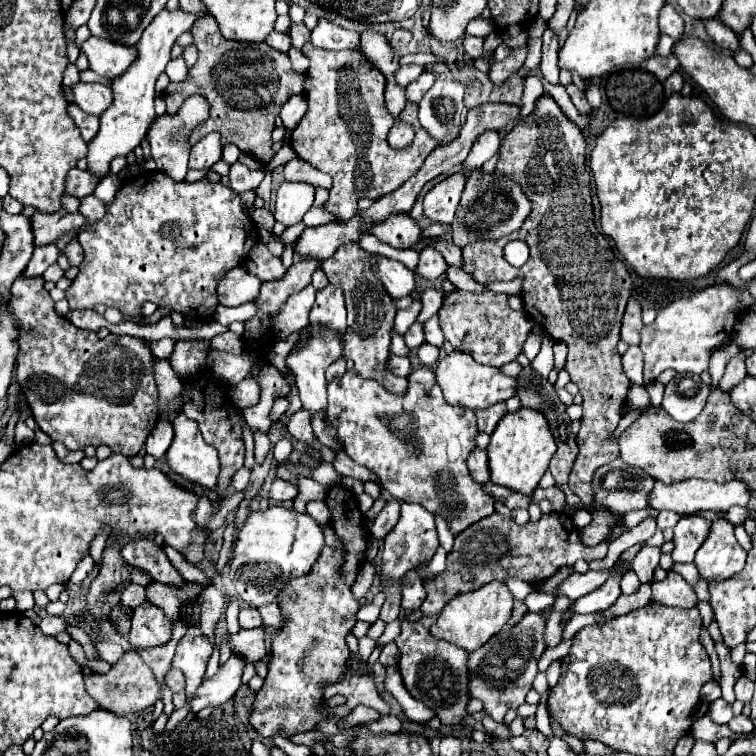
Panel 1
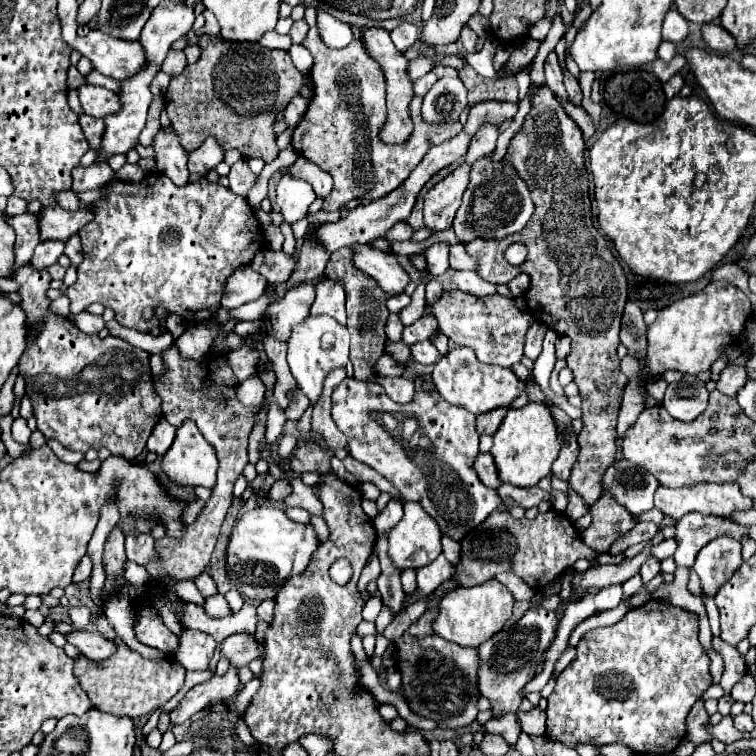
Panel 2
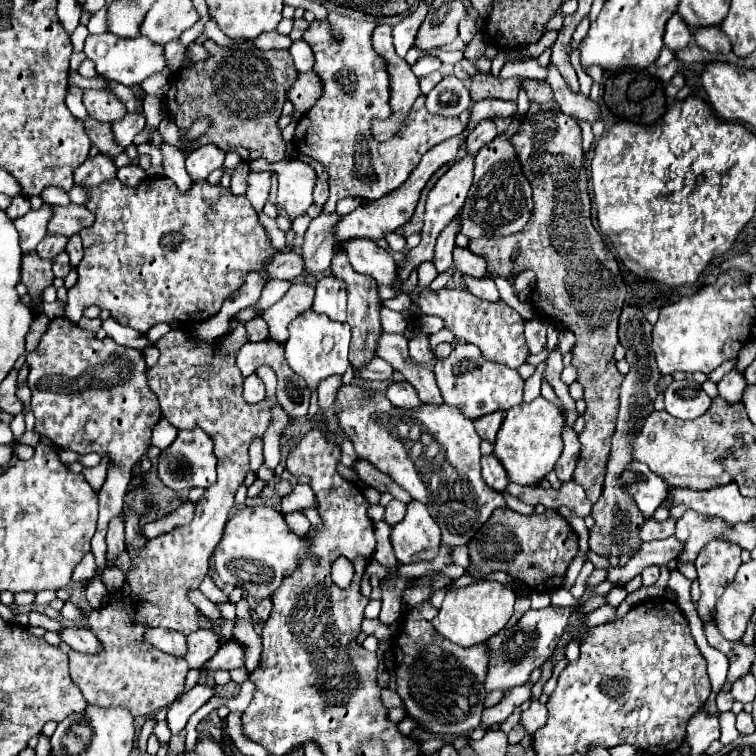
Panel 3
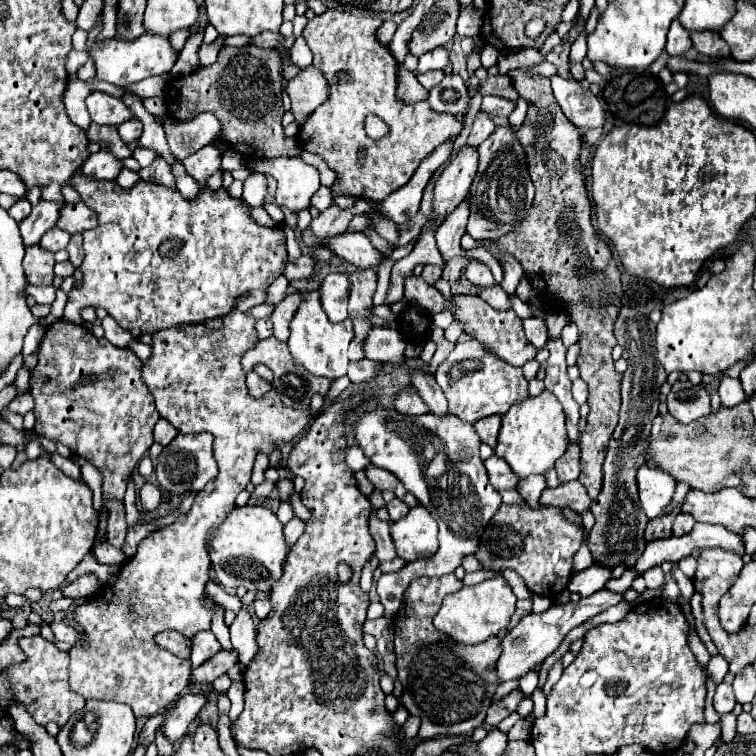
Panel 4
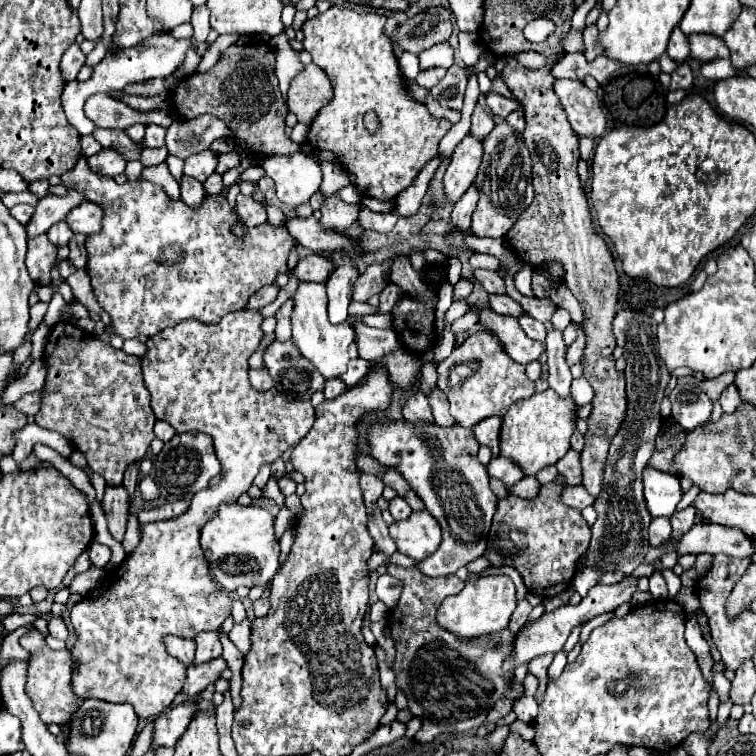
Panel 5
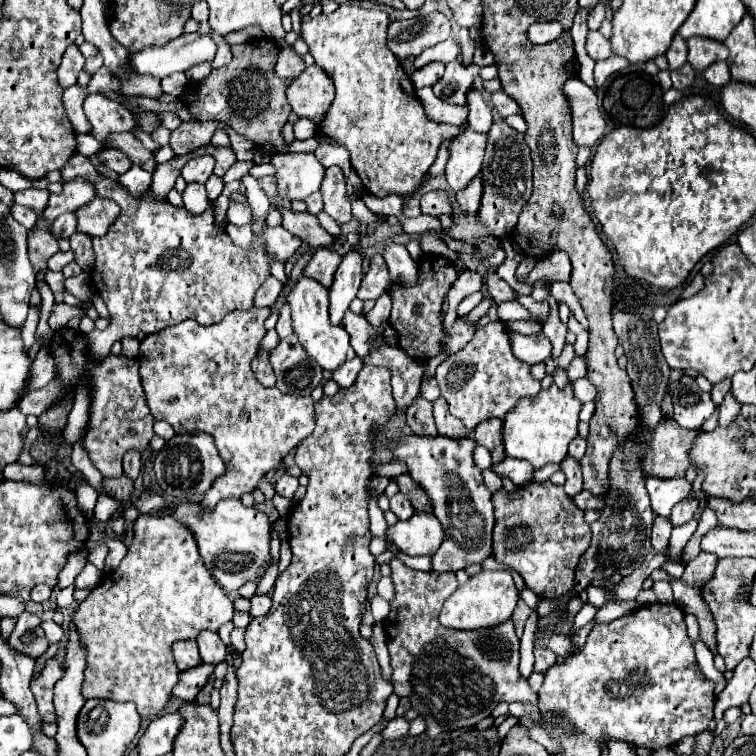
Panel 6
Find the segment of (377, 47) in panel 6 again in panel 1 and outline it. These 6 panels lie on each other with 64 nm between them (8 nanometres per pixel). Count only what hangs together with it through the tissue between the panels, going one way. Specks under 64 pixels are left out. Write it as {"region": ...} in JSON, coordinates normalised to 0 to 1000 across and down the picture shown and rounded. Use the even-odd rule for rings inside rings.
{"region":[[[407,56],[399,69],[410,79],[402,106],[407,146],[386,172],[384,190],[394,209],[439,233],[439,250],[429,275],[450,291],[463,291],[474,280],[471,270],[476,262],[503,262],[516,257],[548,233],[577,196],[577,185],[571,185],[553,164],[550,138],[537,138],[526,156],[516,153],[508,138],[511,103],[479,74],[476,66],[437,69],[415,63]],[[526,159],[542,164],[550,177],[548,188],[532,198],[521,198],[511,185],[516,169]]]}

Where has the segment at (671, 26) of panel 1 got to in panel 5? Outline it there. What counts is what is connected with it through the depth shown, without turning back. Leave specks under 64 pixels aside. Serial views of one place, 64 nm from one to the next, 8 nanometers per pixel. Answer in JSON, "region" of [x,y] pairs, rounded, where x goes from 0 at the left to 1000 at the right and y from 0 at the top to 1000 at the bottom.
{"region":[[[894,34],[889,40],[889,48],[886,48],[886,56],[884,56],[884,74],[894,82],[905,82],[907,74],[913,71],[913,63],[910,63],[910,50],[905,48],[905,42]]]}

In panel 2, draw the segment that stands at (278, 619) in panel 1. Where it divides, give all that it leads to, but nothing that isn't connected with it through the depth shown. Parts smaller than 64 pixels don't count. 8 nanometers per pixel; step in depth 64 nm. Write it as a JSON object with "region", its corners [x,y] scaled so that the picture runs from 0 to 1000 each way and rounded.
{"region":[[[349,794],[349,796],[344,796],[341,799],[341,817],[347,820],[347,823],[352,823],[352,825],[357,825],[360,823],[360,817],[362,817],[362,794]]]}

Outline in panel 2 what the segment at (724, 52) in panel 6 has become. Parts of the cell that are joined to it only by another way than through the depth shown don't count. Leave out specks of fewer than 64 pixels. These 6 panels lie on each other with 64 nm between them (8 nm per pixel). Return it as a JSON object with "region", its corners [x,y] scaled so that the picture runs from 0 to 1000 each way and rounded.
{"region":[[[950,29],[931,32],[929,34],[929,50],[947,69],[966,69],[974,63],[974,53],[968,53],[968,45],[958,34],[952,34]]]}

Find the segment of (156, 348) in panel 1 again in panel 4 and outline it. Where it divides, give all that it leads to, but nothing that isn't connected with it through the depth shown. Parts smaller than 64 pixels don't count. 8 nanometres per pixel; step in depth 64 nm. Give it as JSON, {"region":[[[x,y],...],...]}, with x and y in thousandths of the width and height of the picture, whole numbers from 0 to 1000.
{"region":[[[140,418],[140,421],[135,423],[135,434],[138,434],[138,439],[140,439],[140,447],[143,447],[151,458],[169,458],[169,455],[177,450],[177,444],[175,444],[172,439],[167,439],[164,434],[159,434],[146,418]]]}

